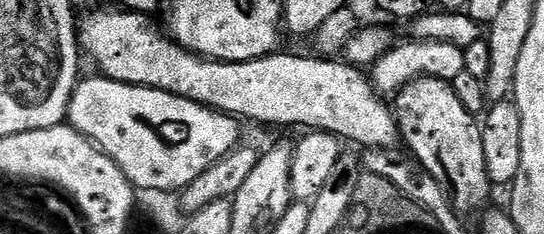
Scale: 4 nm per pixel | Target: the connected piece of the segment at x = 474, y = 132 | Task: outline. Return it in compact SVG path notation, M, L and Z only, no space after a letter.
M416 78L412 82L407 82L401 90L397 90L394 95L394 113L396 115L396 129L402 142L408 145L407 153L438 180L450 195L450 205L457 214L467 216L467 214L481 213L480 206L489 205L488 197L494 191L494 184L486 172L486 155L482 148L482 126L477 115L470 111L458 100L454 92L451 81L443 78Z

